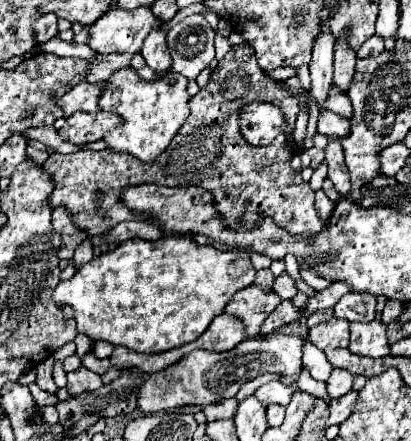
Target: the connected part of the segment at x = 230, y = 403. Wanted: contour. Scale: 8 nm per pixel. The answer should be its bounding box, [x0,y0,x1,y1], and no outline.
[202,398,238,424]

